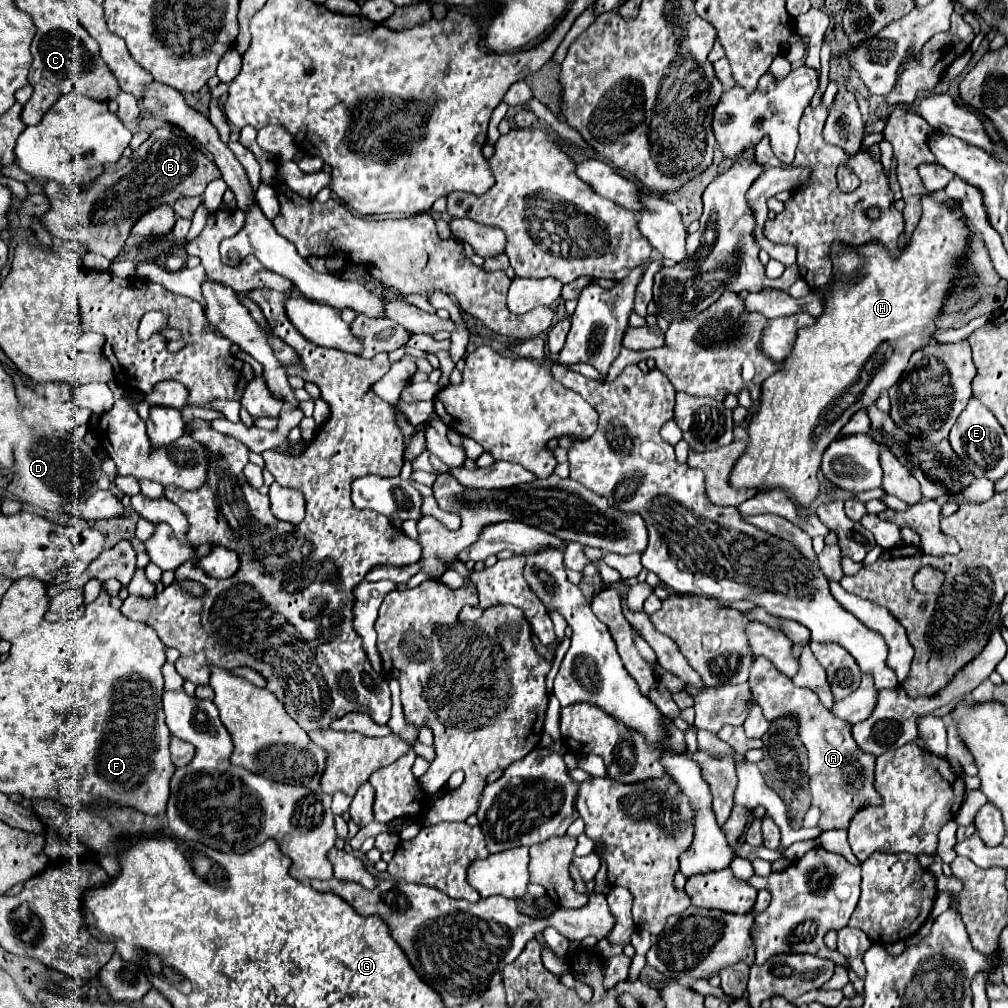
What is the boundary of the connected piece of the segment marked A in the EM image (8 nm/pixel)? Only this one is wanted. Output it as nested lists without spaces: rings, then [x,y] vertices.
[[[753,657],[751,673],[749,673],[751,695],[755,703],[763,709],[763,715],[773,721],[781,715],[797,715],[801,719],[799,735],[803,745],[809,751],[809,789],[811,789],[811,807],[821,809],[819,827],[823,831],[829,829],[847,829],[853,813],[863,803],[879,805],[879,795],[873,789],[873,767],[875,757],[863,753],[853,741],[852,725],[842,719],[835,719],[817,699],[811,689],[795,687],[787,675],[777,671],[765,657]]]

